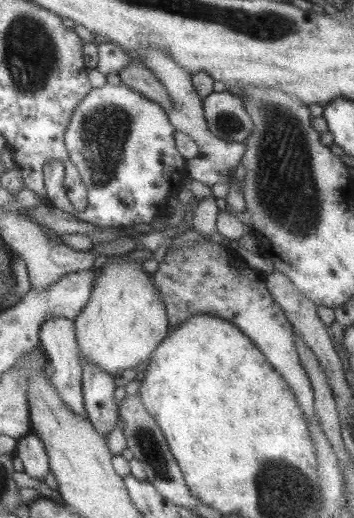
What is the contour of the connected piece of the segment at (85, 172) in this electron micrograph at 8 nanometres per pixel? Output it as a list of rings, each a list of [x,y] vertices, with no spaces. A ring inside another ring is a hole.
[[[109,84],[101,88],[92,88],[91,92],[76,106],[69,126],[64,134],[64,141],[75,166],[80,172],[82,181],[88,190],[88,205],[85,208],[69,210],[79,220],[93,225],[113,226],[131,229],[135,224],[150,224],[154,216],[164,216],[168,207],[168,197],[181,188],[182,181],[188,176],[188,163],[175,147],[174,132],[176,128],[169,122],[166,113],[155,101],[135,92],[126,84]],[[123,190],[139,192],[131,198],[135,208],[123,202],[119,196]]]

